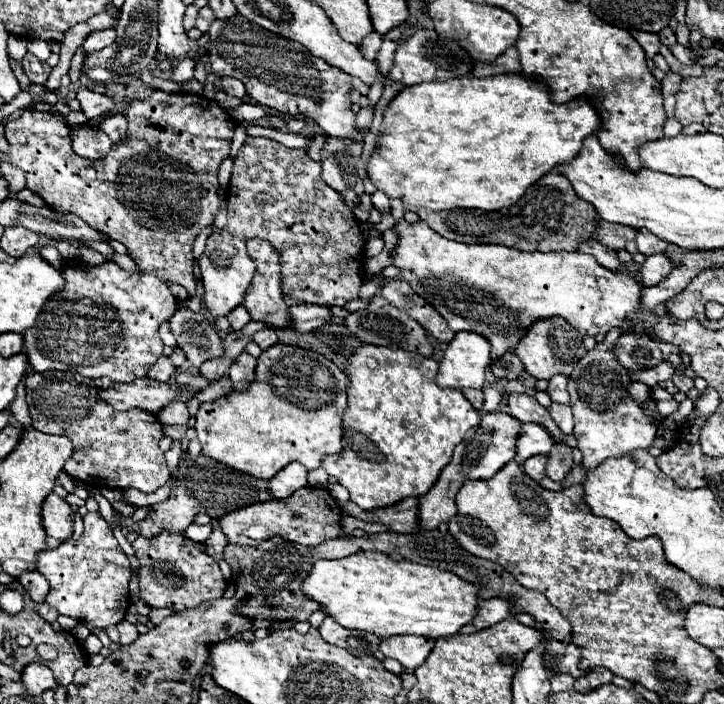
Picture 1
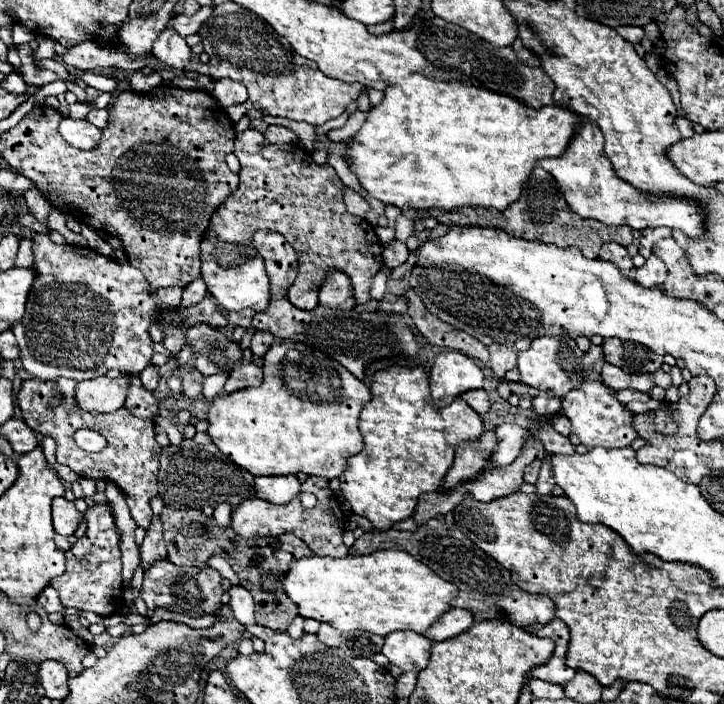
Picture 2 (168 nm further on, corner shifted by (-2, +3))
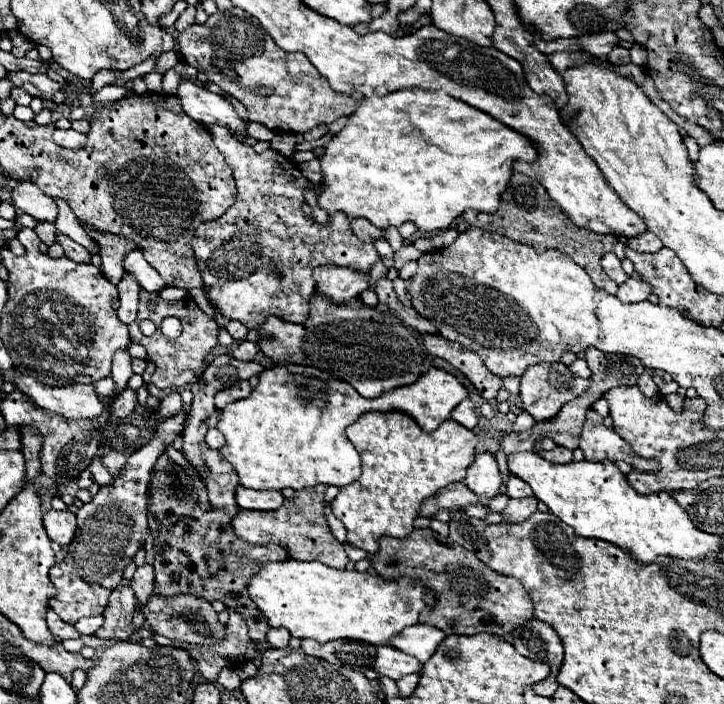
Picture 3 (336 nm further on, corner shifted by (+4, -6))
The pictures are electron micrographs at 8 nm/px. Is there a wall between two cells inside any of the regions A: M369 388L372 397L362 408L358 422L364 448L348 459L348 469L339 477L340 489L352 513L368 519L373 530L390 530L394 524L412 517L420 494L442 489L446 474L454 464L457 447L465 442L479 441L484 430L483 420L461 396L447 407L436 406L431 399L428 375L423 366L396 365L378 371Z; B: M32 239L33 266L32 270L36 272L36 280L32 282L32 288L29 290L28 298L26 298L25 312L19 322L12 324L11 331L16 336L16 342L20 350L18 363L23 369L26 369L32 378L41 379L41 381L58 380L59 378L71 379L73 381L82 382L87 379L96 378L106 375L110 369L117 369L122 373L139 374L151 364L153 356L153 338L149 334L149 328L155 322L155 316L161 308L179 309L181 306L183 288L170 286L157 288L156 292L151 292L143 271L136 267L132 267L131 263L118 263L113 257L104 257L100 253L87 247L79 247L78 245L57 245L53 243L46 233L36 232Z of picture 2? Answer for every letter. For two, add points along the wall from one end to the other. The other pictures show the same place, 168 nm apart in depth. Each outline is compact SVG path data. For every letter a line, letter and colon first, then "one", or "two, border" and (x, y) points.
A: one
B: one

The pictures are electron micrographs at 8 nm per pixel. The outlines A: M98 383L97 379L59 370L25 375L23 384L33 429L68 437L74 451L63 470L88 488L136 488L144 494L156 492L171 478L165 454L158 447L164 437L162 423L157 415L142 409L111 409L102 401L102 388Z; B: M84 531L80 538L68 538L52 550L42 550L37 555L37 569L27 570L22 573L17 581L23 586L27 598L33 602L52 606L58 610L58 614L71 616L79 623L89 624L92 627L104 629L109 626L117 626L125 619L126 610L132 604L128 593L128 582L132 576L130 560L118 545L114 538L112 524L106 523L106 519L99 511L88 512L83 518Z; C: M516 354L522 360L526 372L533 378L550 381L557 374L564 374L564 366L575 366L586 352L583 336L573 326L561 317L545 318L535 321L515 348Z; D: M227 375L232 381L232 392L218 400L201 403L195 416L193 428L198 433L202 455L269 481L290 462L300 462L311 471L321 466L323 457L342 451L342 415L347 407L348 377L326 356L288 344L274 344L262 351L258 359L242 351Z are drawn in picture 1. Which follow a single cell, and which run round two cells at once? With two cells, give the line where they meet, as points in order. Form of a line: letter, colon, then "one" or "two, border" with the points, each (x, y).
A: one
B: two, border (37, 569), (49, 586), (45, 600)
C: one
D: two, border (257, 359), (254, 378), (249, 386), (243, 390), (233, 389)

